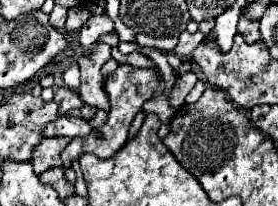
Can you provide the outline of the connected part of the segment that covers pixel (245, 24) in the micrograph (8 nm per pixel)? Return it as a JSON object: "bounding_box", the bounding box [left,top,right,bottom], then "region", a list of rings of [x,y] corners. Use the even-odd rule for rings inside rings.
{"bounding_box":[237,17,261,43],"region":[[[241,17],[241,19],[239,19],[239,27],[237,27],[237,31],[245,37],[247,43],[257,43],[257,41],[261,41],[261,35],[259,35],[259,21]]]}

